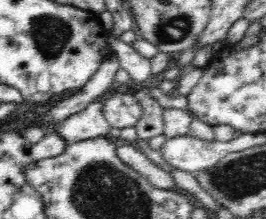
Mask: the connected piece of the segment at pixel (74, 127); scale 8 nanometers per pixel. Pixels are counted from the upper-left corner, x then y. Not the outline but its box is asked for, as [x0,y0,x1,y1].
[53,86,123,143]

